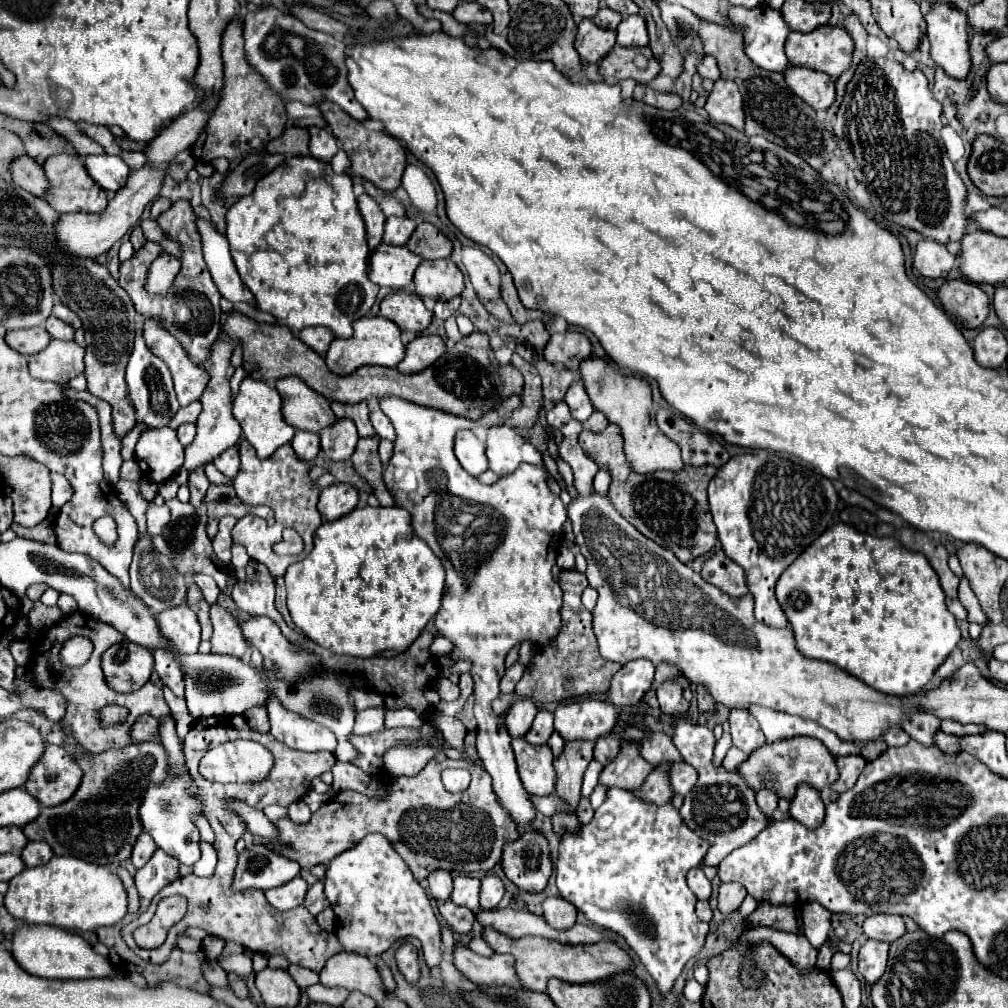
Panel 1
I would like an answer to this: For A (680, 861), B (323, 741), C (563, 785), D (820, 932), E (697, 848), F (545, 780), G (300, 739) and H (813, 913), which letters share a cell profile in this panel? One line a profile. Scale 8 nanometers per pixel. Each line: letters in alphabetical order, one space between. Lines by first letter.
A E
B G
C
D H
F

